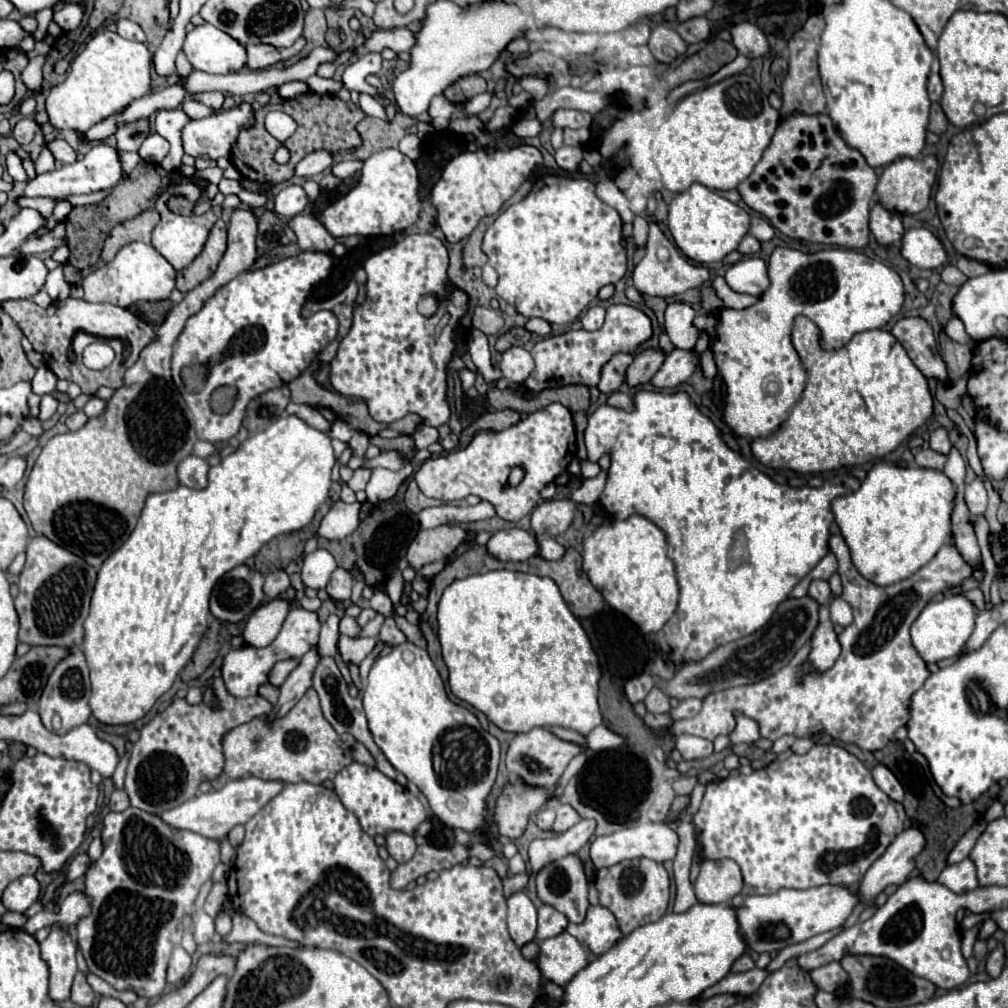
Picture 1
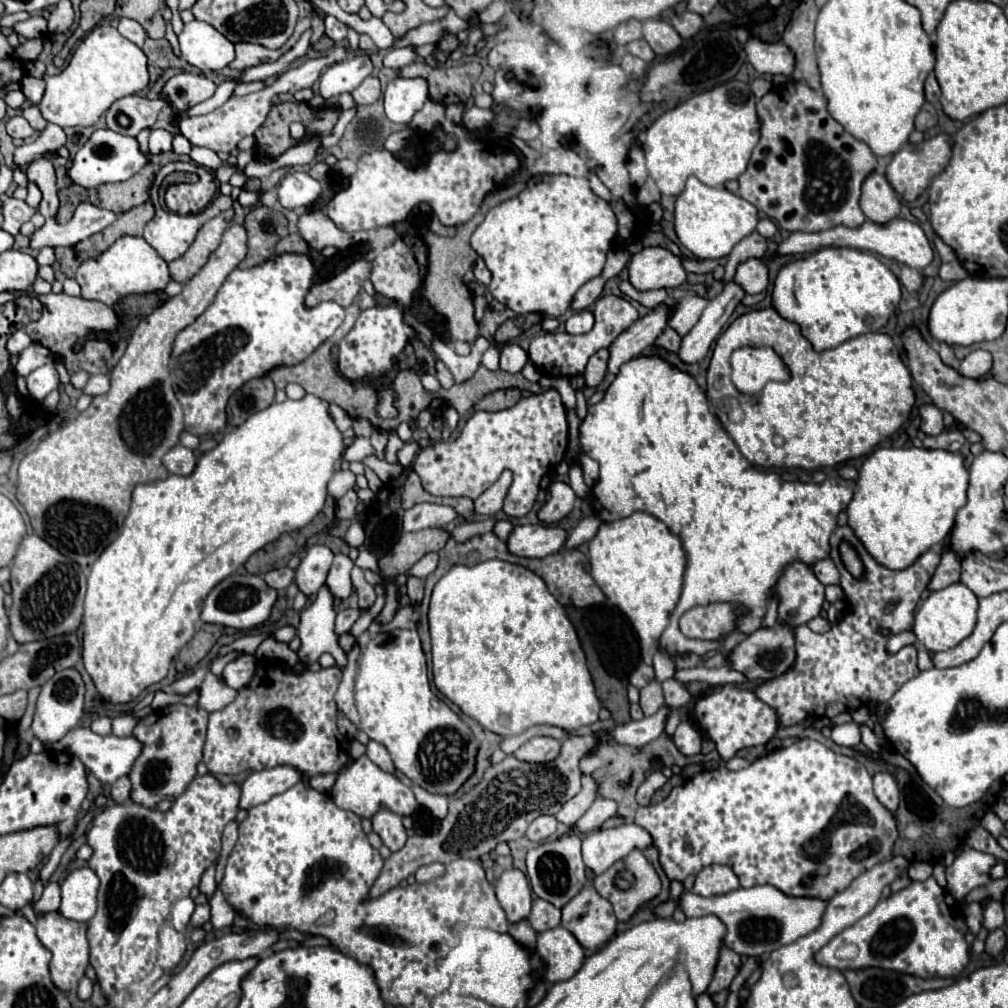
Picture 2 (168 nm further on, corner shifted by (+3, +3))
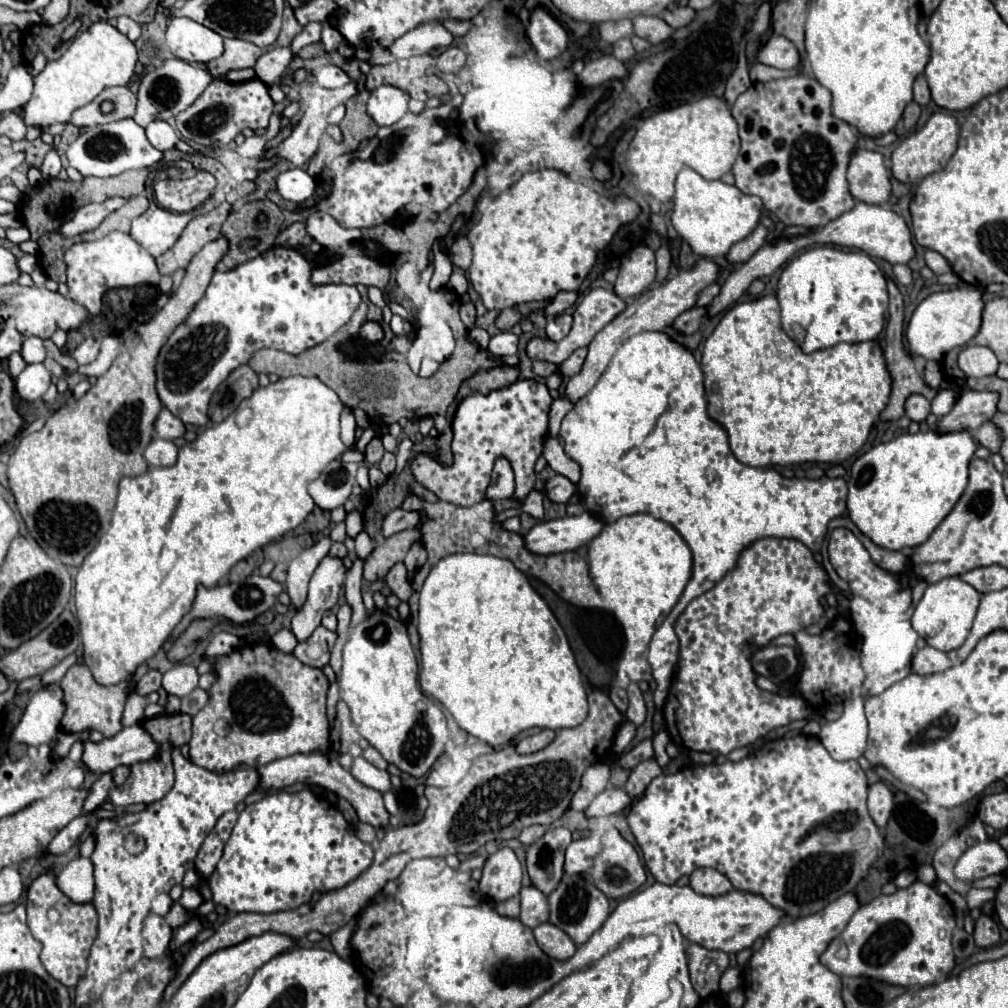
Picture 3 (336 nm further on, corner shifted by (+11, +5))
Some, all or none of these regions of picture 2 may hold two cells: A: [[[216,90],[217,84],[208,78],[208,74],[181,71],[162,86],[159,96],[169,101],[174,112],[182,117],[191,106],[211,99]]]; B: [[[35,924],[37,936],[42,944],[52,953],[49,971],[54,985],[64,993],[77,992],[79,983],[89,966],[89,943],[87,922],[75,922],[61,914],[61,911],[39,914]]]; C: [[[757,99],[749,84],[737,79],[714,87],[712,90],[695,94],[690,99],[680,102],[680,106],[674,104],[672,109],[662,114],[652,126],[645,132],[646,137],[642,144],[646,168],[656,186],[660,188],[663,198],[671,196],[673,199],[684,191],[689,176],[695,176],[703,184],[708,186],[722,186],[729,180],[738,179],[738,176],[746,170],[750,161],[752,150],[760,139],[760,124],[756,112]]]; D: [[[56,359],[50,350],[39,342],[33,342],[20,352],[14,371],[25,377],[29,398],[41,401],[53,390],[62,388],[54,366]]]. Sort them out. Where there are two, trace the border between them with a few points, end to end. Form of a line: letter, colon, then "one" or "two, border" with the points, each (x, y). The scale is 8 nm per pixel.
A: one
B: one
C: one
D: two, border (53, 364), (46, 362), (33, 369), (25, 377)

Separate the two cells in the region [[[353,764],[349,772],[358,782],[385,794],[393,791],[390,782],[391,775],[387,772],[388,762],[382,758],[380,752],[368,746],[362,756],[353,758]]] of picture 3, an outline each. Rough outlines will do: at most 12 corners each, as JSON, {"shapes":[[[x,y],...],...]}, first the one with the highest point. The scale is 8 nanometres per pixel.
{"shapes":[[[373,746],[363,751],[362,757],[367,762],[387,770],[388,762],[382,758],[380,752]],[[362,756],[349,772],[358,782],[381,792],[393,791],[391,775]]]}

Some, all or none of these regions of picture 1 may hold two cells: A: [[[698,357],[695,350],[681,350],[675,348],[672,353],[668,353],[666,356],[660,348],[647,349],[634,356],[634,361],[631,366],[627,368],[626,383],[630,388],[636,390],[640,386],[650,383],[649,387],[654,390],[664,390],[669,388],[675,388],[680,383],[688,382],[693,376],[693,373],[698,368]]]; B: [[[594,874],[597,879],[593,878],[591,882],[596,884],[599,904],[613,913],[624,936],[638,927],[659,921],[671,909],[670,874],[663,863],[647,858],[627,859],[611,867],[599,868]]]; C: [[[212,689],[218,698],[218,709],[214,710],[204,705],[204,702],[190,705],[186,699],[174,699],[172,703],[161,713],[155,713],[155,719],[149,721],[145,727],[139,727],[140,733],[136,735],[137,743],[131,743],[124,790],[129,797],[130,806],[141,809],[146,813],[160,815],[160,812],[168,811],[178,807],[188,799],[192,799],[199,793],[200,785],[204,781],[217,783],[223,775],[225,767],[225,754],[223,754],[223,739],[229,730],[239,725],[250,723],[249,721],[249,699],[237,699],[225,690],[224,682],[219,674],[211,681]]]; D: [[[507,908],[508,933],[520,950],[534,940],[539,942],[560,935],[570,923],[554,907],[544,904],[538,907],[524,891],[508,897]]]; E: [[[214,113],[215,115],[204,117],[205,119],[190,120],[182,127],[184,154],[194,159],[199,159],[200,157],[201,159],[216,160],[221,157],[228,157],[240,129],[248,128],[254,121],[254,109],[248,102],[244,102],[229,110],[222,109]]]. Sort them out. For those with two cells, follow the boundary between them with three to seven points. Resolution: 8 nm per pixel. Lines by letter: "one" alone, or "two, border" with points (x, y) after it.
A: two, border (666, 356), (658, 369), (649, 382)
B: one
C: one
D: two, border (538, 907), (537, 923), (536, 939)
E: one

